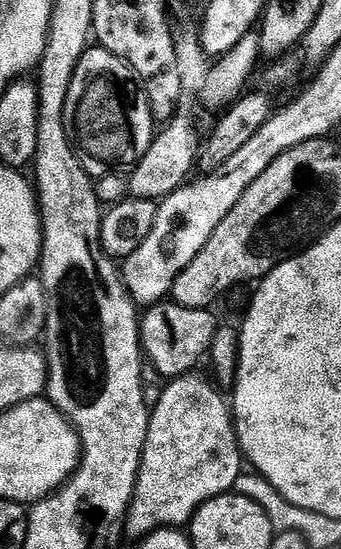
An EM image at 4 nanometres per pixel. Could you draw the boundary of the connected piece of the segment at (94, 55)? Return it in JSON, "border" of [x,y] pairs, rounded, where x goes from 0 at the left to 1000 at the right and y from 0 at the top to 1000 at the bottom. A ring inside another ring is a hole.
{"border":[[[287,84],[258,86],[255,95],[238,106],[238,113],[220,124],[214,135],[214,149],[202,157],[202,179],[191,179],[191,244],[202,251],[211,270],[220,271],[220,286],[243,299],[243,308],[264,313],[270,322],[320,321],[328,317],[372,317],[387,306],[408,301],[408,291],[425,288],[425,273],[437,273],[437,266],[455,255],[460,239],[460,220],[443,208],[443,189],[431,182],[431,166],[422,164],[405,138],[390,126],[372,118],[355,106],[343,106],[343,98],[331,98],[320,91]]]}

